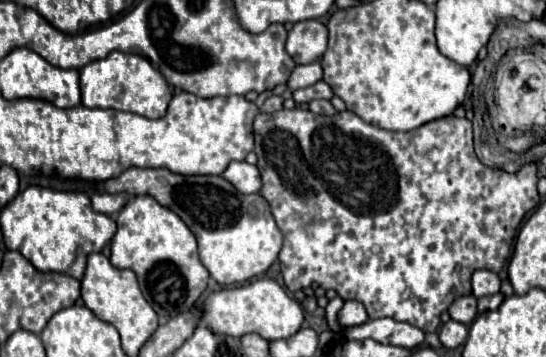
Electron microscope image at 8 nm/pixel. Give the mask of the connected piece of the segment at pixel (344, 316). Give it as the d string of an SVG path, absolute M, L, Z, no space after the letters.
M346 300L344 306L342 306L342 310L338 312L338 322L344 328L364 324L366 320L368 320L368 314L364 310L364 304L358 302L358 300Z

